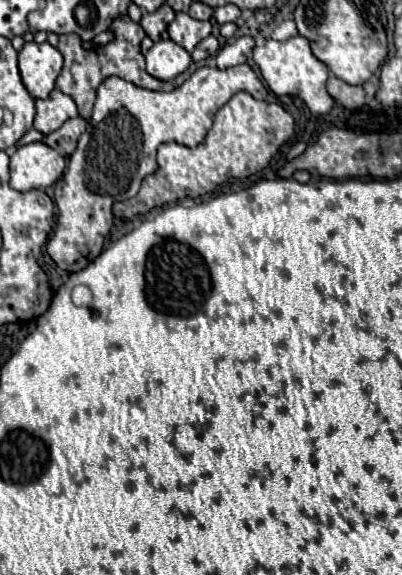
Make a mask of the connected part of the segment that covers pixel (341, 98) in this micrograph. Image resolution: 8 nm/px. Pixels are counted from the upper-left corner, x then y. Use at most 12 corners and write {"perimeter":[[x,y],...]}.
{"perimeter":[[333,75],[327,91],[337,103],[355,109],[365,103],[361,85],[349,85]]}

